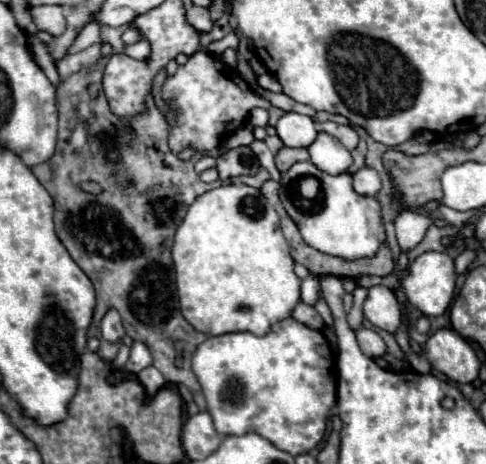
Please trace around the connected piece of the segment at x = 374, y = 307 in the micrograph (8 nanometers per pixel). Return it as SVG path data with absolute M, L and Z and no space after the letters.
M370 287L364 301L364 317L384 331L394 333L400 325L400 305L388 287Z

